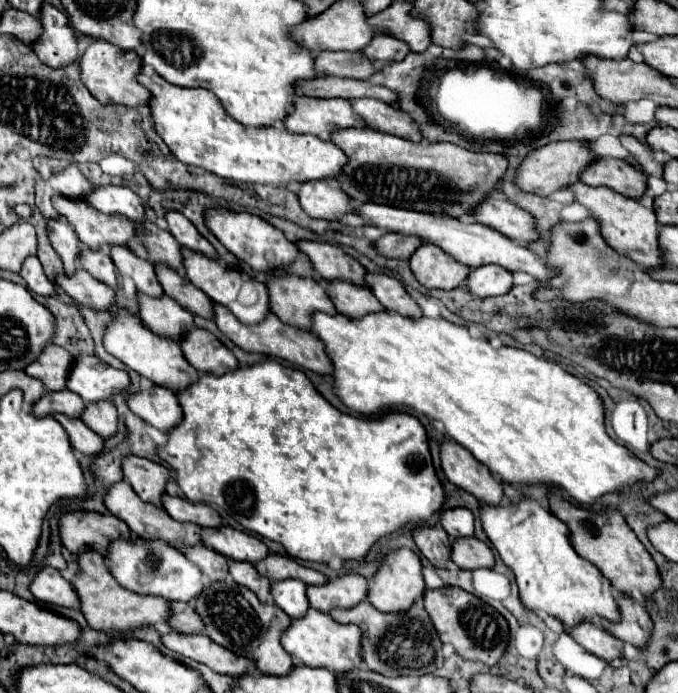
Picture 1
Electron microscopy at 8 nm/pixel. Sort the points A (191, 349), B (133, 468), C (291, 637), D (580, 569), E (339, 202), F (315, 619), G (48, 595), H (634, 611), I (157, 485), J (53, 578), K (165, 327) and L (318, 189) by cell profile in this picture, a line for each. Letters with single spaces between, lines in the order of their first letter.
A
B I
C F
D
E L
G J
H
K

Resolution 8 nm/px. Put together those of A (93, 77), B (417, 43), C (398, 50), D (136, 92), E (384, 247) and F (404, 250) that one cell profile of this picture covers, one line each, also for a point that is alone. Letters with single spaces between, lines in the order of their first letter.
A D
B
C
E F

